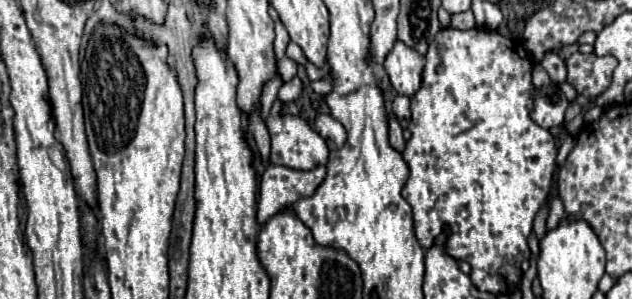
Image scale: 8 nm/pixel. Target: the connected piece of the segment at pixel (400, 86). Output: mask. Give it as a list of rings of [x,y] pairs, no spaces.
[[[395,41],[393,49],[385,57],[385,71],[391,79],[391,85],[399,95],[411,97],[421,85],[421,71],[423,71],[423,57],[415,53],[415,49],[403,45],[403,41]]]

